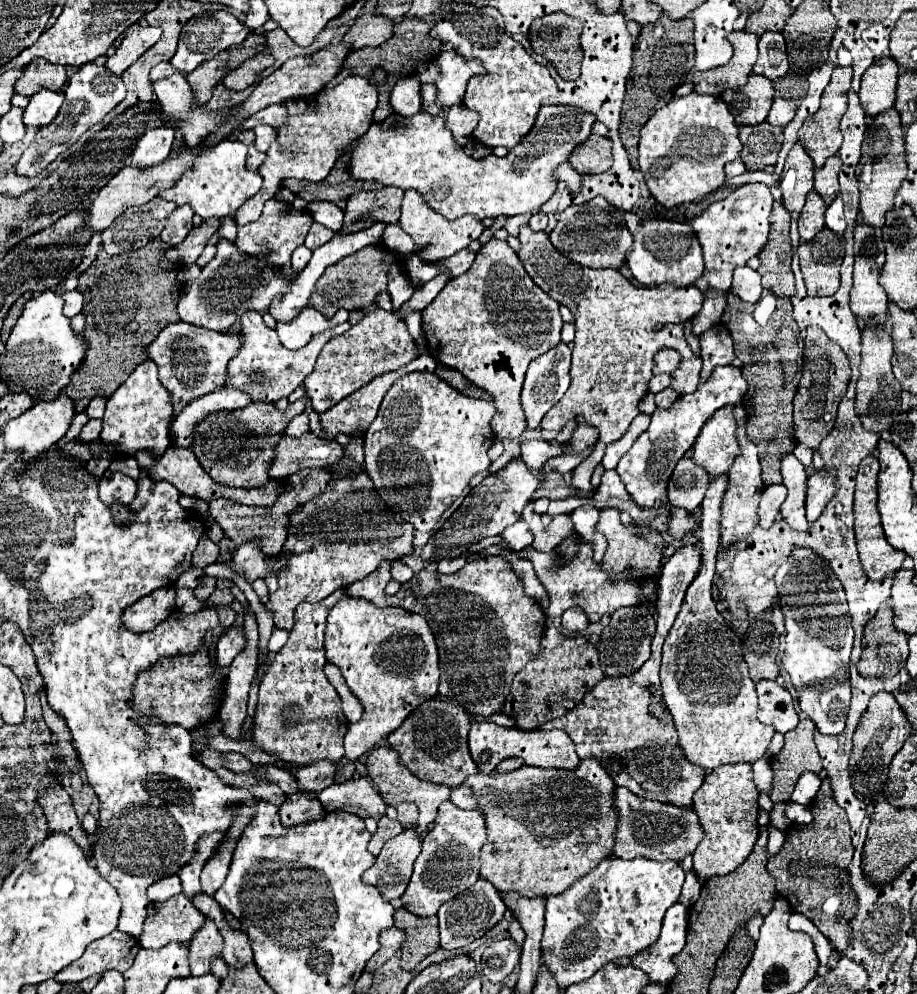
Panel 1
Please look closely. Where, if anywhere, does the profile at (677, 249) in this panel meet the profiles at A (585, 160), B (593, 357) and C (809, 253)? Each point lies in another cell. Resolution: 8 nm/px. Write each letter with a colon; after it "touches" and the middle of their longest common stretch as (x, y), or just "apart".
A: apart
B: touches (669, 283)
C: apart

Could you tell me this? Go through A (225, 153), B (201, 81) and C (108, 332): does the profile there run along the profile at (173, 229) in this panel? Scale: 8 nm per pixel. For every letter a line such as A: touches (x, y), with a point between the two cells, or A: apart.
A: touches (192, 210)
B: apart
C: touches (164, 241)

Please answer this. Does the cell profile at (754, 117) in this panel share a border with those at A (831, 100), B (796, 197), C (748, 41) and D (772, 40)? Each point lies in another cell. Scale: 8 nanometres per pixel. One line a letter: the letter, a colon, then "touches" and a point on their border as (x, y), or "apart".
A: apart
B: apart
C: touches (737, 87)
D: touches (764, 76)

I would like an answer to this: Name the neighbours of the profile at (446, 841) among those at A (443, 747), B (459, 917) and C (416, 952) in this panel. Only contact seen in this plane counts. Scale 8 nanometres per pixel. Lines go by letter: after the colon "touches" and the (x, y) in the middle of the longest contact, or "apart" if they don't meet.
A: apart
B: touches (456, 895)
C: touches (417, 915)

